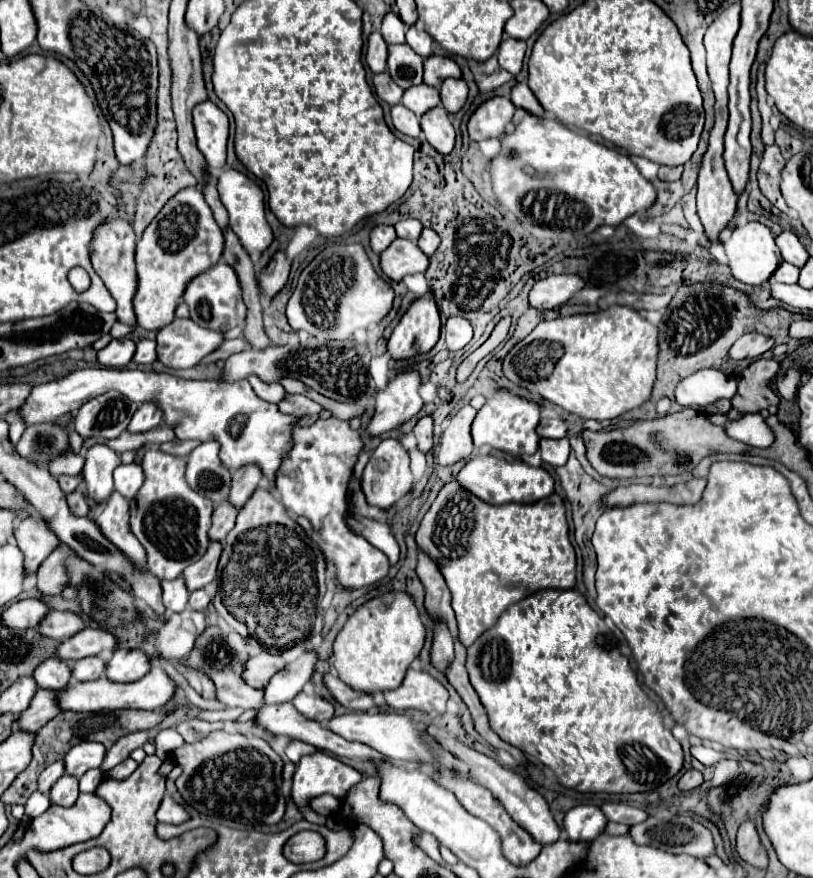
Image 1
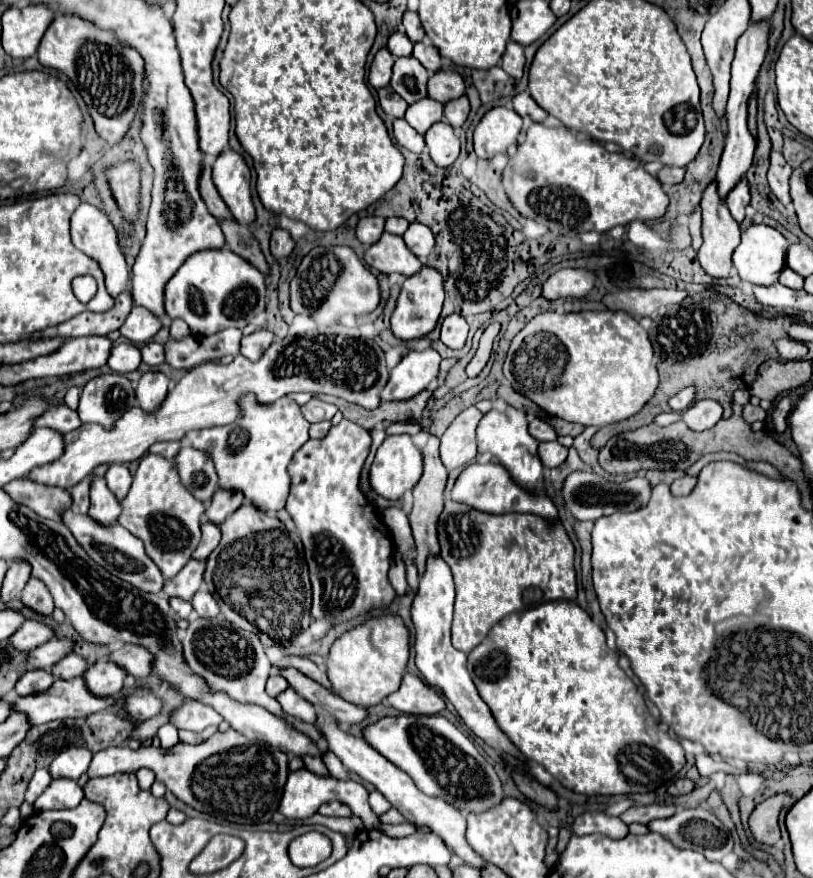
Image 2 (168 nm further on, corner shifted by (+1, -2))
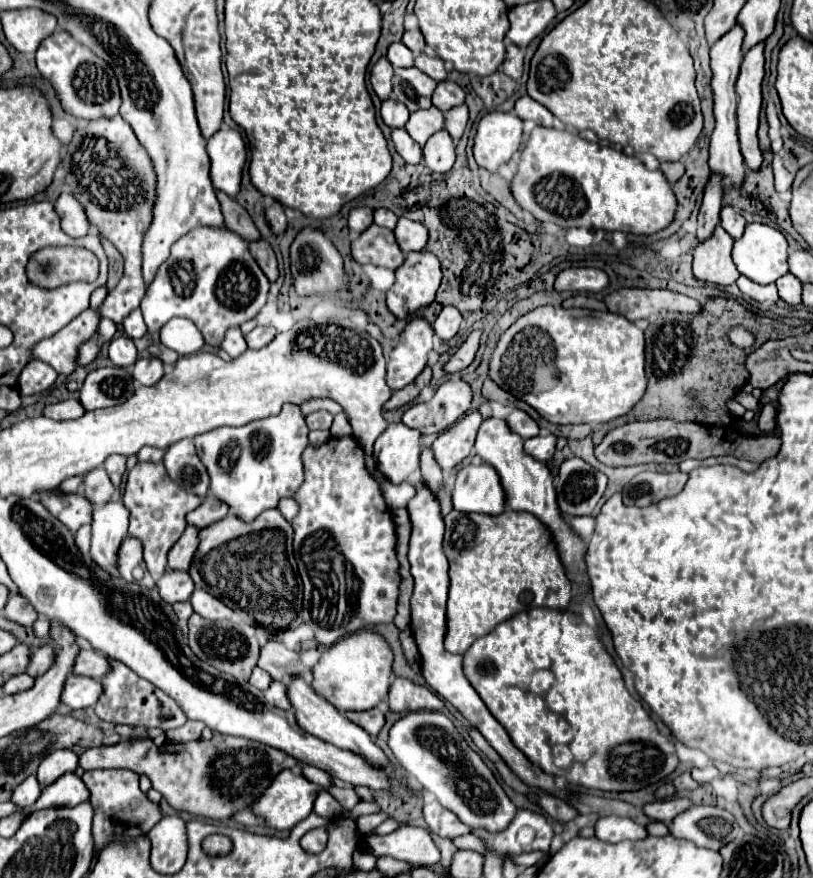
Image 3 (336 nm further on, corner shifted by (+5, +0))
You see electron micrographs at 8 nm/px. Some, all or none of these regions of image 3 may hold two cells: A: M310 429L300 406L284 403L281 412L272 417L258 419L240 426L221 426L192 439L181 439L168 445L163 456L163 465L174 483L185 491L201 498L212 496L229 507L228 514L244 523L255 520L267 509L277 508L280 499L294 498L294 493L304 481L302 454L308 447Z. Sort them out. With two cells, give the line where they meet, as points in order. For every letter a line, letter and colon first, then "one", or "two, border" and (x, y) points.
A: two, border (193, 440), (192, 445), (196, 450), (196, 455), (206, 469), (209, 478), (209, 494)

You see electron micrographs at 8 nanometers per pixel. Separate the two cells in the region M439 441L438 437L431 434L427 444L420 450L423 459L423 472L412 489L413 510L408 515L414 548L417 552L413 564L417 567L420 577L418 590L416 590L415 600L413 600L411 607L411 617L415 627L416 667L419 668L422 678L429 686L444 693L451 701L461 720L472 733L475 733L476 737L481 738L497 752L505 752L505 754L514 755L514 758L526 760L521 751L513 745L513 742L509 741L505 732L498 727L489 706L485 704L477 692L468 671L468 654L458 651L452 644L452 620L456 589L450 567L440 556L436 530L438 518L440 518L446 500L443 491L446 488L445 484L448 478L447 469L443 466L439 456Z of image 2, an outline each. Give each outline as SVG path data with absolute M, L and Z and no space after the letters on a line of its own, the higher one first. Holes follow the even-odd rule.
M430 435L427 444L420 450L423 459L422 475L413 487L413 506L411 514L408 515L409 524L412 530L414 539L414 548L416 548L417 557L414 565L417 567L418 576L421 578L425 573L426 563L430 557L440 556L440 545L437 539L437 522L440 518L440 513L443 511L444 502L446 500L443 491L446 488L445 484L448 478L447 469L443 466L439 456L439 441L435 435Z
M441 556L430 557L426 563L425 573L419 579L418 590L411 607L411 617L415 627L416 667L419 668L422 678L429 686L444 693L451 701L461 720L472 733L475 733L476 737L481 738L497 752L505 752L505 754L514 755L514 758L526 760L513 742L509 741L505 732L498 727L489 706L477 692L468 671L468 654L453 647L452 620L455 598L456 589L450 567L445 564Z

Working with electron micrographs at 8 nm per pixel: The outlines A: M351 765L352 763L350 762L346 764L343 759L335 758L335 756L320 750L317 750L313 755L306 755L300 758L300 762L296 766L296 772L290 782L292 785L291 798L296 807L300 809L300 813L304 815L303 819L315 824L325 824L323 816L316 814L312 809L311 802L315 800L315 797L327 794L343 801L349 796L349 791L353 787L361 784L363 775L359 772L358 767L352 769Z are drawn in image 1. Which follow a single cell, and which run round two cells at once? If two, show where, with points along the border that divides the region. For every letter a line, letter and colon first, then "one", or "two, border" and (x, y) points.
A: one

